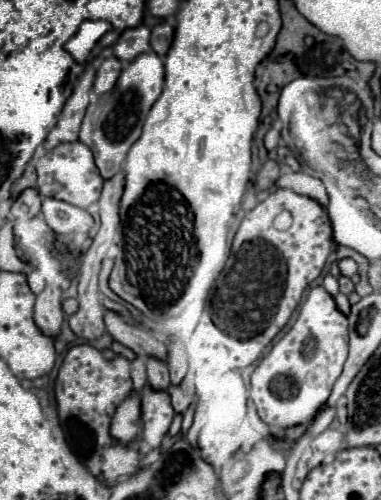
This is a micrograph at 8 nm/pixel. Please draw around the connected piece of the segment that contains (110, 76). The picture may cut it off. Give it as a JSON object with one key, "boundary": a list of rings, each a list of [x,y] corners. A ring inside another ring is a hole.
{"boundary":[[[104,60],[104,64],[100,66],[98,74],[96,74],[96,82],[94,82],[94,92],[96,94],[104,94],[110,92],[116,84],[116,76],[120,76],[124,64],[120,60]]]}

